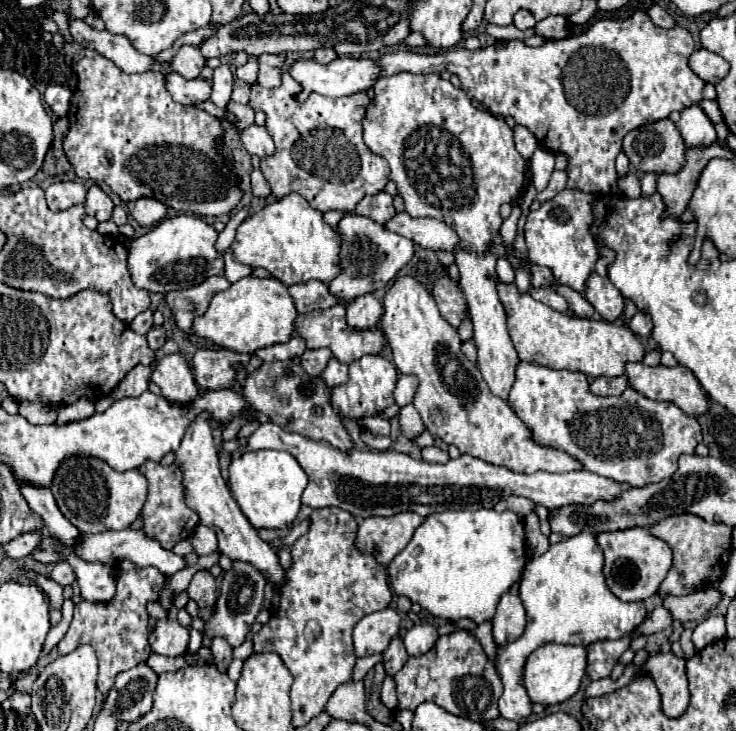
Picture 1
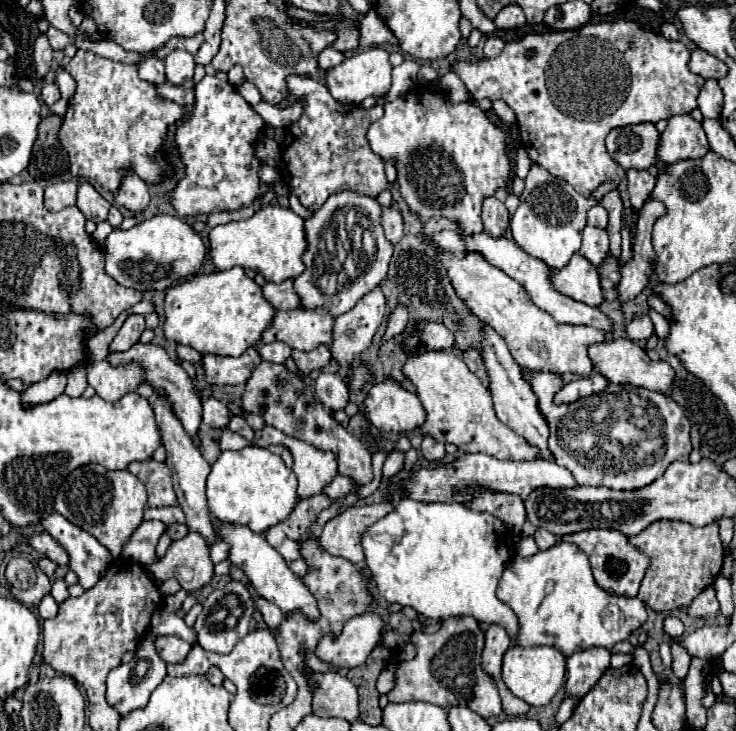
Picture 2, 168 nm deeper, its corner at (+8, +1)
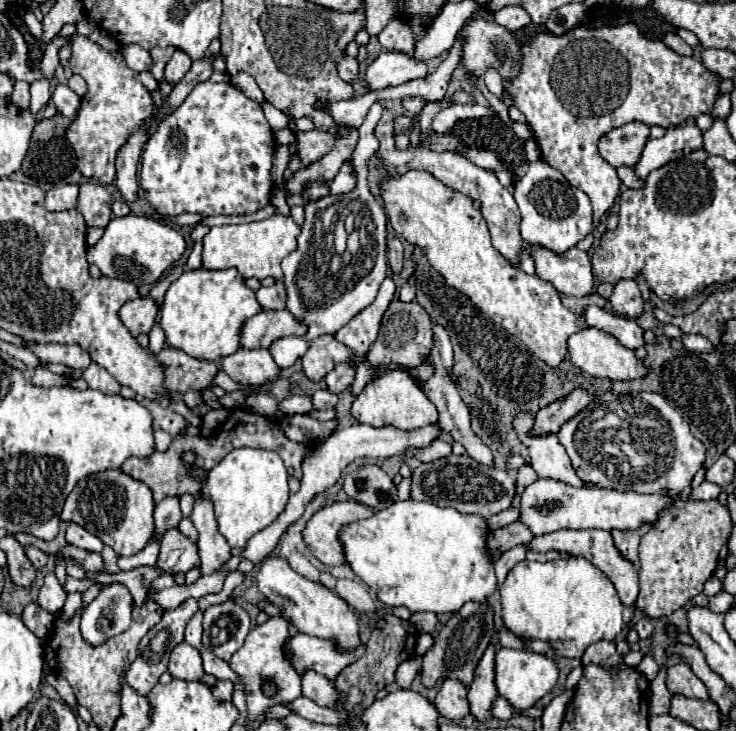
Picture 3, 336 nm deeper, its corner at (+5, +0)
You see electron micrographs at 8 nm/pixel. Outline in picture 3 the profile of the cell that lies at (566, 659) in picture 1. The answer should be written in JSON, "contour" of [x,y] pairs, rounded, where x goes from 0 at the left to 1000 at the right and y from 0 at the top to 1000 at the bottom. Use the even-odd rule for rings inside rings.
{"contour":[[[681,885],[673,899],[673,934],[681,953],[686,953],[700,970],[724,967],[735,953],[740,953],[760,929],[760,912],[754,902],[721,893],[713,888],[686,888]]]}

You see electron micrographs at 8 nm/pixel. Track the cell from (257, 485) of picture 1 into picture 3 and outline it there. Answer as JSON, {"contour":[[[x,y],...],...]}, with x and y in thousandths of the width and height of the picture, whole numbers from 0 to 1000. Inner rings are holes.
{"contour":[[[341,611],[317,614],[281,647],[281,663],[276,674],[279,680],[284,677],[292,691],[298,729],[314,748],[330,751],[346,729],[365,721],[385,702],[393,685],[390,644],[374,617]]]}

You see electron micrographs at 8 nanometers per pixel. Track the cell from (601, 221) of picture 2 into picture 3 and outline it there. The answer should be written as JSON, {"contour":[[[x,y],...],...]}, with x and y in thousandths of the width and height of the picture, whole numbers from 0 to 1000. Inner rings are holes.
{"contour":[[[863,31],[811,40],[781,37],[768,48],[749,48],[746,42],[735,42],[721,59],[708,64],[708,75],[711,86],[705,103],[694,108],[689,127],[694,135],[700,135],[702,149],[713,157],[716,171],[721,174],[732,198],[735,218],[765,237],[765,242],[779,256],[789,259],[803,272],[806,308],[814,308],[817,297],[825,294],[836,280],[844,256],[838,234],[811,207],[814,190],[825,185],[825,179],[857,166],[898,171],[904,176],[931,168],[939,160],[963,155],[977,130],[977,105],[971,100],[955,94],[955,89],[942,78],[912,70],[901,56],[876,53]]]}

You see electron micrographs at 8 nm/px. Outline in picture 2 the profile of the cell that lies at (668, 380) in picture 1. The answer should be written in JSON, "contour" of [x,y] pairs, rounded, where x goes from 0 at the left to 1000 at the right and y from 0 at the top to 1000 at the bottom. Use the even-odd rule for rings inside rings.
{"contour":[[[826,462],[821,468],[804,471],[804,473],[799,473],[799,487],[804,492],[807,506],[815,509],[832,525],[859,525],[859,528],[891,534],[899,539],[908,539],[908,534],[913,534],[913,517],[916,517],[913,501],[899,492],[886,495],[878,487],[875,476],[853,462]]]}

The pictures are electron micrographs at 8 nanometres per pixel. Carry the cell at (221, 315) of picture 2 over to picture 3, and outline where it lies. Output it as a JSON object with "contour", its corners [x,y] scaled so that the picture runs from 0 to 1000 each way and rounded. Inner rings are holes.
{"contour":[[[319,368],[306,371],[251,371],[224,401],[219,428],[219,450],[224,453],[227,469],[238,477],[251,480],[265,491],[298,494],[300,488],[317,486],[327,477],[325,453],[330,442],[357,425],[346,409],[346,398],[333,390],[330,376]]]}

